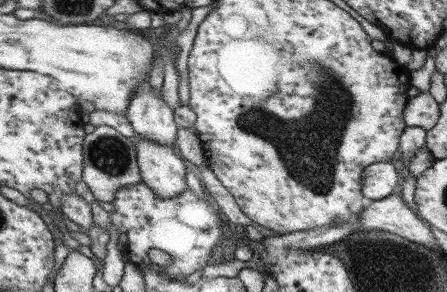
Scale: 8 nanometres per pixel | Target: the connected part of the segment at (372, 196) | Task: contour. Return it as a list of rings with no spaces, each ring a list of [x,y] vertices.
[[[380,162],[369,165],[365,168],[364,195],[367,201],[384,199],[398,185],[398,173],[392,162]]]

